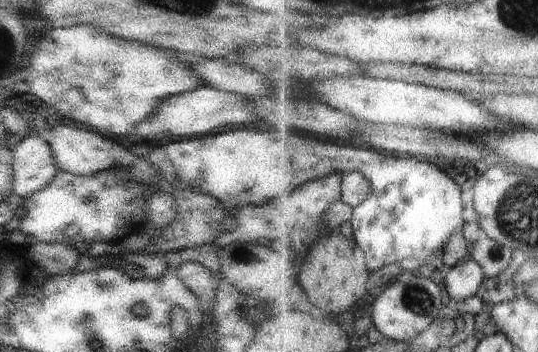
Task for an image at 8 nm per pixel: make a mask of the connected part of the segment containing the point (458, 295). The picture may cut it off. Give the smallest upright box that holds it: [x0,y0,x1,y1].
[446,259,486,303]

